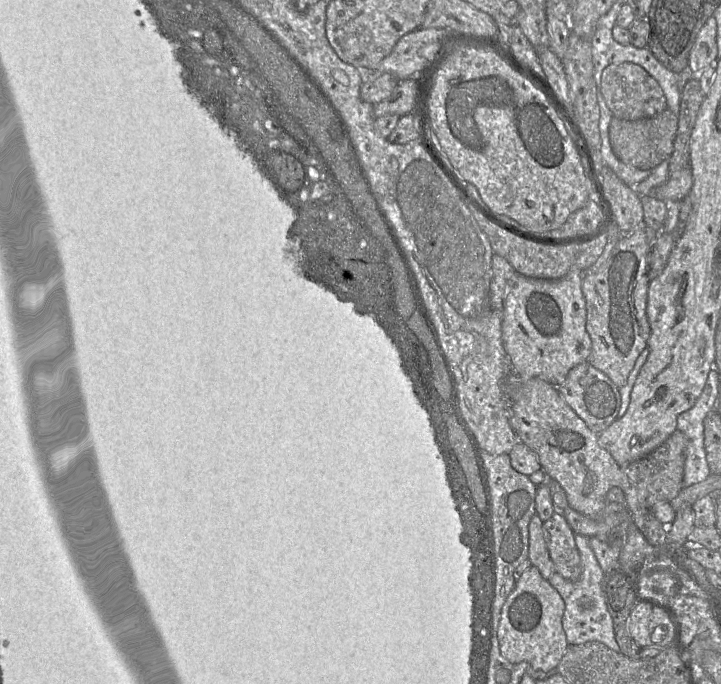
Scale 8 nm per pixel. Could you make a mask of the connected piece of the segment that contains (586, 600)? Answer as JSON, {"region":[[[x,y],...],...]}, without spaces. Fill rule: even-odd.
{"region":[[[574,534],[574,536],[583,565],[583,574],[581,579],[577,582],[570,582],[563,578],[559,573],[554,573],[554,575],[548,580],[559,592],[565,602],[565,612],[562,623],[567,641],[569,646],[597,641],[603,643],[611,650],[620,653],[620,648],[615,640],[613,620],[608,612],[604,599],[604,572],[589,545],[588,538],[590,537],[585,537],[580,534]]]}

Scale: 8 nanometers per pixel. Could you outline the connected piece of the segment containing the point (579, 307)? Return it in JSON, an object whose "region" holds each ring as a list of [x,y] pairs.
{"region":[[[571,269],[558,280],[532,278],[515,274],[508,278],[508,289],[502,310],[502,343],[512,370],[520,378],[540,378],[555,387],[576,365],[588,361],[591,338],[586,330],[586,303],[582,293],[584,271]]]}

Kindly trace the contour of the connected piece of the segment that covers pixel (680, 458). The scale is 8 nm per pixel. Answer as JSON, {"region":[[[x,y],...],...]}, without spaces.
{"region":[[[676,429],[667,440],[647,456],[627,466],[621,466],[637,489],[640,502],[651,509],[656,503],[670,502],[683,489],[684,465],[688,454],[688,438]]]}

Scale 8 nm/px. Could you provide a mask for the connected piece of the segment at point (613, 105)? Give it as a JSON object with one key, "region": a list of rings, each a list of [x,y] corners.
{"region":[[[624,62],[605,67],[601,76],[601,91],[612,114],[620,119],[650,118],[667,109],[667,99],[659,83],[635,63]]]}

